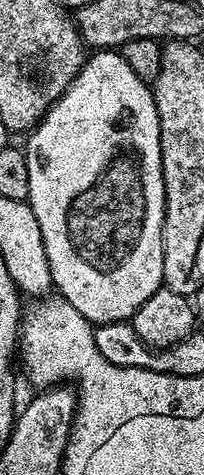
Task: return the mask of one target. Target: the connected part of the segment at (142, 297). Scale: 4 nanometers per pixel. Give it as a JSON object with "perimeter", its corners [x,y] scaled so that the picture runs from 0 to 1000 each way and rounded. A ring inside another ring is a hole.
{"perimeter":[[[471,107],[417,126],[382,158],[333,179],[333,189],[265,215],[250,229],[216,240],[196,261],[132,282],[137,305],[118,314],[127,360],[147,360],[147,402],[132,425],[167,444],[167,461],[186,461],[186,478],[206,486],[206,512],[225,528],[225,545],[245,562],[245,579],[270,615],[382,655],[456,686],[534,684],[583,676],[642,678],[647,667],[755,621],[755,613],[794,606],[794,469],[804,467],[804,371],[794,368],[794,318],[784,316],[784,261],[775,234],[745,206],[730,173],[676,166],[657,149],[618,135],[618,124],[578,107]]]}

